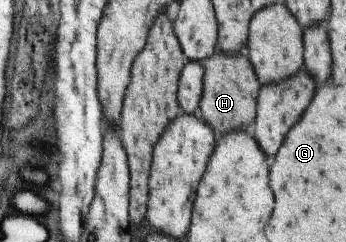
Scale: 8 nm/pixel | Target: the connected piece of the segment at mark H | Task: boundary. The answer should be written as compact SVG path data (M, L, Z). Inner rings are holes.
M216 49L201 66L204 72L197 117L211 128L215 141L219 141L219 137L225 135L225 131L245 129L253 121L258 89L261 85L255 77L249 60L242 53L237 56L226 56Z

